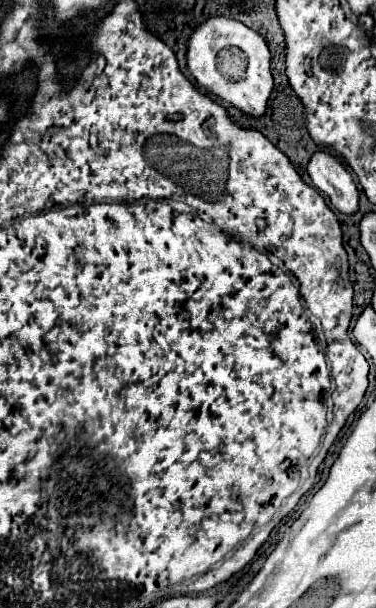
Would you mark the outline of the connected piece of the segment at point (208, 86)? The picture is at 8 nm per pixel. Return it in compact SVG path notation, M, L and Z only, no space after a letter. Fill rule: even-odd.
M211 17L203 25L199 25L189 39L187 67L189 67L189 73L197 79L197 85L217 95L219 99L223 99L227 105L235 107L243 115L261 117L267 111L267 101L273 91L273 77L269 71L269 61L271 61L271 53L263 37L235 19ZM229 47L239 51L239 61L229 57L225 61L225 73L223 73L217 67L217 55Z

